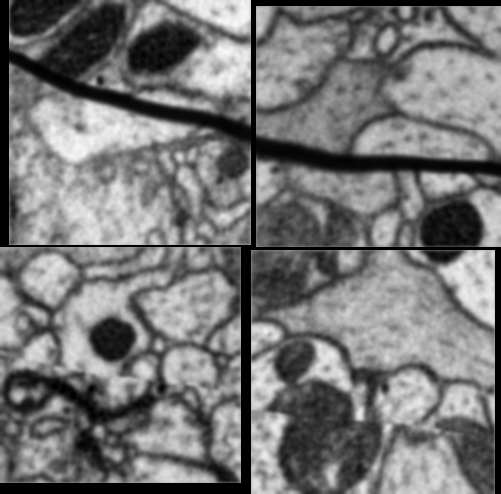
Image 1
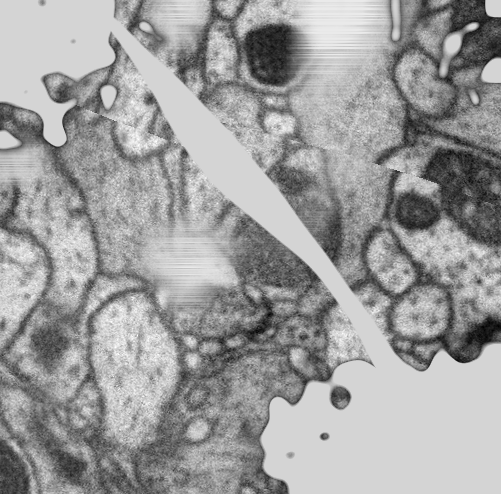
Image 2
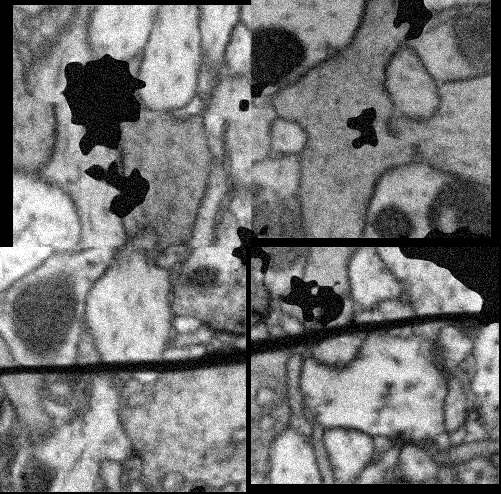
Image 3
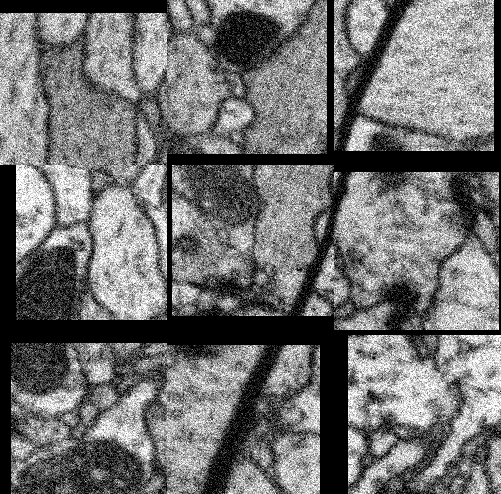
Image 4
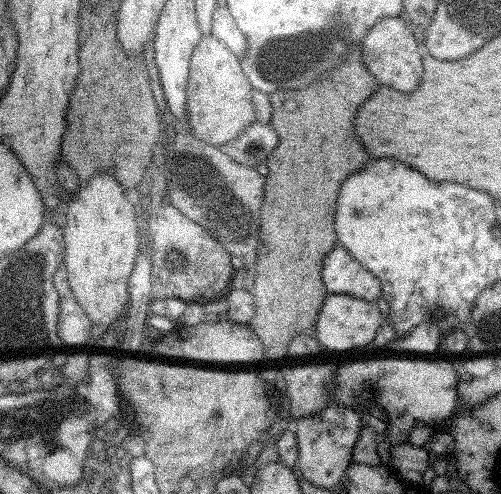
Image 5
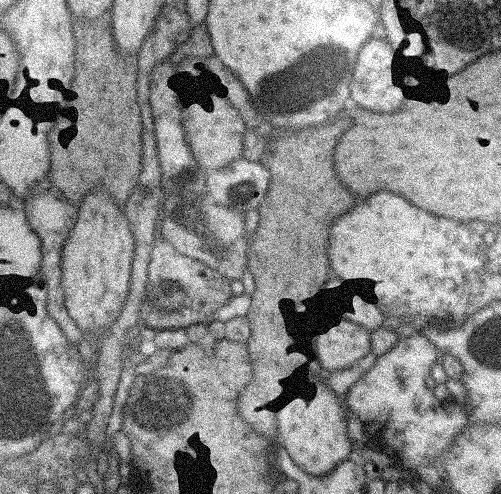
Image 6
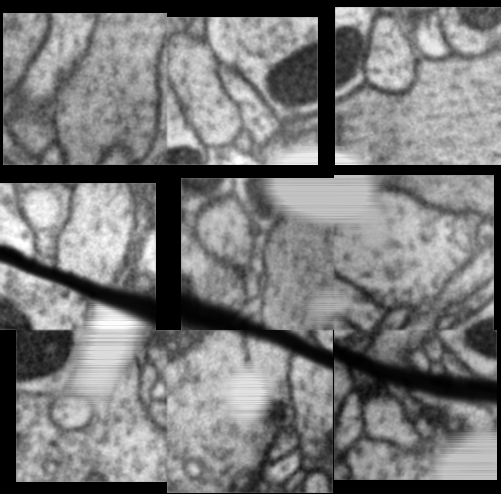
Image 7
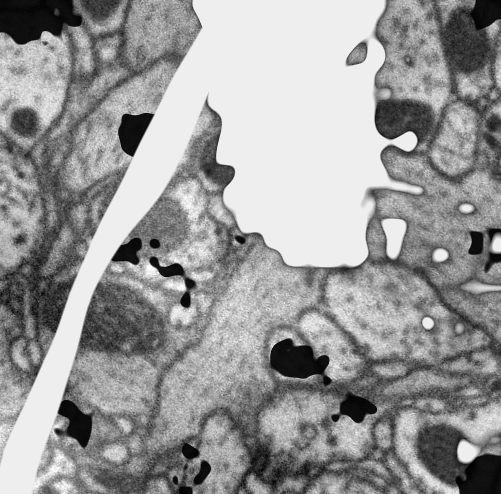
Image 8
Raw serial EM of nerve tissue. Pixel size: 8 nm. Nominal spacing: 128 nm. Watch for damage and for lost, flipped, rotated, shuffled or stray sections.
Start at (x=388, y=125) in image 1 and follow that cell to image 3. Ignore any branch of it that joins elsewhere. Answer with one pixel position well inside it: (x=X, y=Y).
(x=172, y=60)

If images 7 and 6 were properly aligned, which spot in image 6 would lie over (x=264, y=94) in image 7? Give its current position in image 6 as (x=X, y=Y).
(x=269, y=104)

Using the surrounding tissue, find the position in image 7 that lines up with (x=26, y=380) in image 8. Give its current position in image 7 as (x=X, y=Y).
(x=166, y=422)

